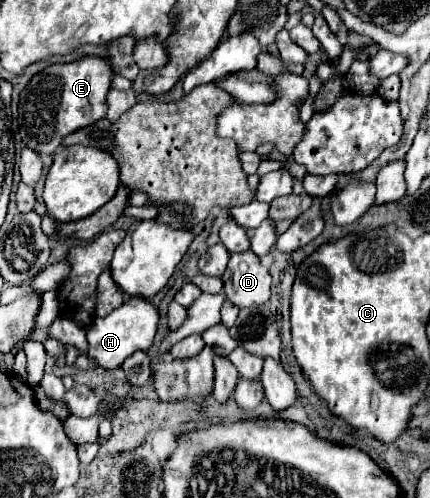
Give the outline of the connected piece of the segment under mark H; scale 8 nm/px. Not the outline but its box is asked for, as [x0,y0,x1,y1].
[87,298,159,370]

